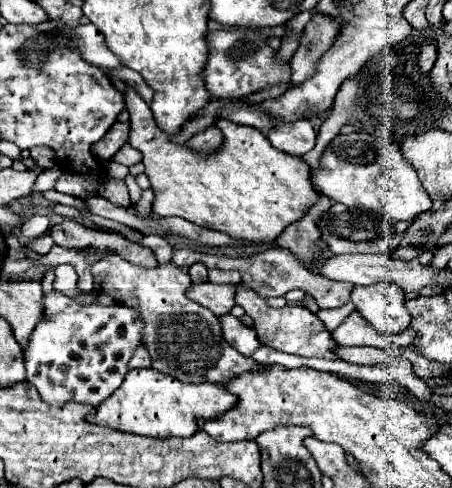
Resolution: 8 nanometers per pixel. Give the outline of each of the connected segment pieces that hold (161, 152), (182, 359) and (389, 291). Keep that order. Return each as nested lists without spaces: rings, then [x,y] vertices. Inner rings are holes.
[[[128,88],[124,98],[130,112],[130,146],[144,154],[142,162],[156,192],[154,212],[158,216],[178,216],[236,240],[266,244],[318,202],[318,192],[310,184],[308,164],[272,148],[260,130],[218,120],[224,146],[212,158],[204,158],[188,146],[172,144],[156,126],[150,106],[132,88]]]
[[[100,254],[90,270],[94,276],[94,294],[102,304],[120,302],[136,310],[144,320],[142,344],[152,358],[154,370],[170,374],[186,384],[226,384],[242,372],[264,370],[264,366],[248,356],[242,356],[224,340],[218,316],[186,298],[186,290],[192,284],[190,276],[172,262],[158,264],[156,268],[144,268],[130,264],[116,254]],[[178,316],[182,316],[182,320],[174,320]]]
[[[392,282],[354,286],[352,302],[366,322],[382,334],[400,334],[412,320],[406,308],[404,290]]]

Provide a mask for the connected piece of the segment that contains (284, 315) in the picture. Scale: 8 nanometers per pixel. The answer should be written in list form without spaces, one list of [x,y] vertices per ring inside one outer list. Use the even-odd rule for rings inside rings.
[[[242,286],[236,288],[236,302],[254,320],[254,330],[258,334],[258,340],[264,346],[270,346],[270,348],[276,348],[276,350],[288,352],[288,354],[298,354],[298,356],[316,356],[316,358],[336,360],[336,356],[334,356],[334,350],[338,348],[336,340],[326,330],[326,326],[318,320],[318,316],[312,314],[308,308],[304,308],[304,306],[270,308],[254,290],[246,290]]]

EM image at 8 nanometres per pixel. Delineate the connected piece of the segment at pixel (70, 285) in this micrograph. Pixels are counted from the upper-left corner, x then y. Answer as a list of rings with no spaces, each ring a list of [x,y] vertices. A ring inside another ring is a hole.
[[[62,264],[55,268],[53,289],[75,298],[78,302],[90,304],[92,296],[80,296],[77,289],[77,281],[78,275],[71,265]]]

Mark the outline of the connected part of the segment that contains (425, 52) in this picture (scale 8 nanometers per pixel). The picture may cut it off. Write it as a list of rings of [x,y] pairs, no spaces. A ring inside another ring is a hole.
[[[426,44],[426,46],[422,46],[420,56],[418,56],[420,70],[422,70],[422,72],[430,72],[432,66],[434,66],[434,62],[436,62],[436,44]]]

